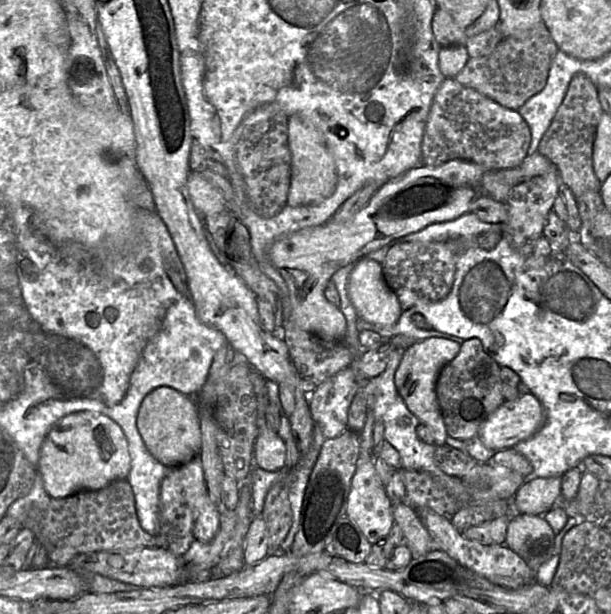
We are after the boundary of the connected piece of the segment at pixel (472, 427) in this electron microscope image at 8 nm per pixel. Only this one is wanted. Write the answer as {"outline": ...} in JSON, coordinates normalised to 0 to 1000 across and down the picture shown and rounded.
{"outline":[[[786,554],[758,557],[750,578],[720,604],[714,622],[714,643],[732,707],[764,718],[781,713],[789,691],[828,651],[822,642],[820,596],[792,570]]]}

